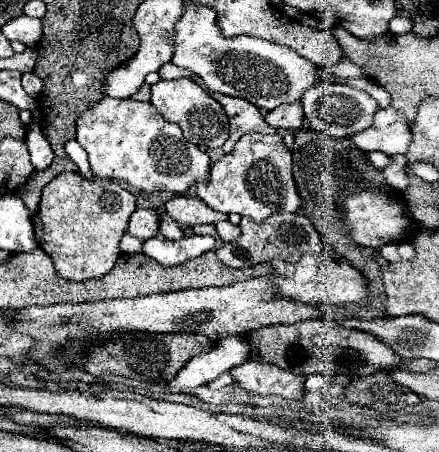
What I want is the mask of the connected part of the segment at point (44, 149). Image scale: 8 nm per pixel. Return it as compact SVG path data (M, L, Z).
M32 122L28 126L28 132L26 132L26 142L28 142L28 152L30 152L30 161L34 164L36 170L44 170L46 166L50 165L50 156L52 150L50 148L50 142L48 138L40 132L40 126L36 122Z

